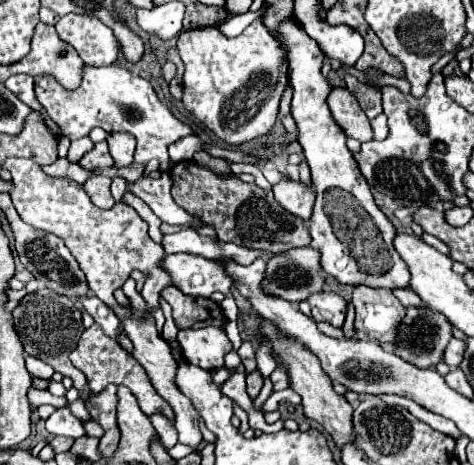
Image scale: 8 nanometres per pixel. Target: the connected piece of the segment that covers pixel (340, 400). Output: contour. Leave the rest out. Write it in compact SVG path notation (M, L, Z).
M264 319L262 323L262 331L266 335L266 339L272 343L272 349L274 349L274 355L280 357L280 361L286 365L288 369L288 375L290 375L290 387L302 397L302 407L304 407L304 415L308 419L314 419L318 421L334 439L336 447L340 449L342 445L346 443L354 443L356 441L356 435L354 435L354 427L352 427L352 413L354 413L354 407L342 397L338 395L334 389L332 389L332 381L330 377L322 371L320 363L318 363L318 357L314 353L310 353L304 345L300 345L298 341L294 339L278 339L276 335L276 329L272 327L272 323L268 323Z

